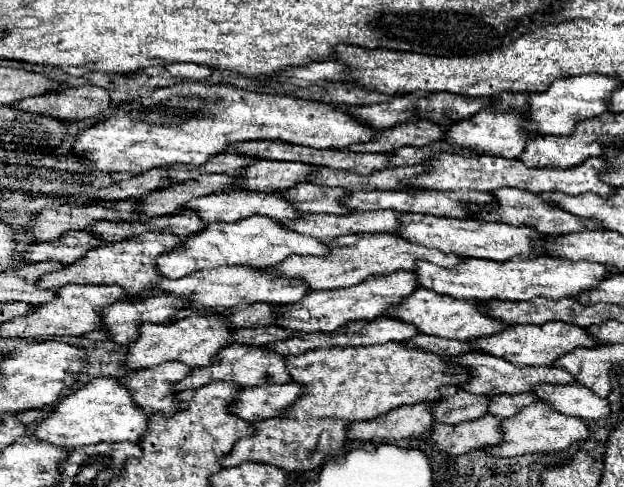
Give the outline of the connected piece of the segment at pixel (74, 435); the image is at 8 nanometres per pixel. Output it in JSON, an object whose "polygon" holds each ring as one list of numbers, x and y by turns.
{"polygon":[[95,378,87,382,83,388,77,388,75,392,61,398,55,410,35,426,33,436,53,446,65,446,65,448,77,448,99,442,125,442,125,440,139,444,139,440,147,430,147,420,149,416,145,416,135,406,135,402,131,400,131,392,123,388,121,380]]}

